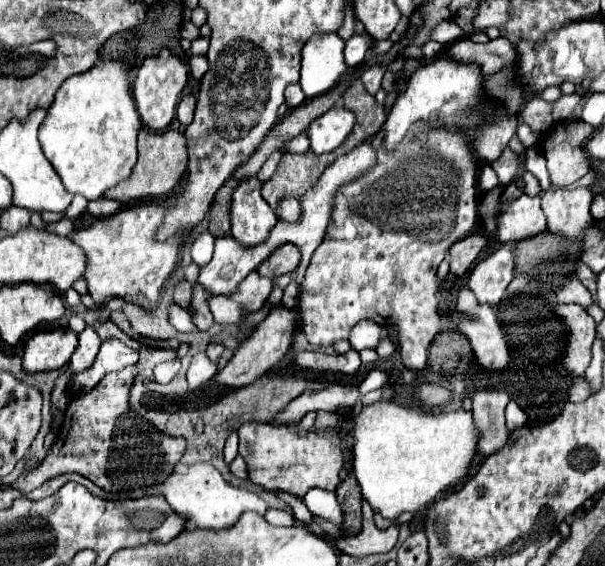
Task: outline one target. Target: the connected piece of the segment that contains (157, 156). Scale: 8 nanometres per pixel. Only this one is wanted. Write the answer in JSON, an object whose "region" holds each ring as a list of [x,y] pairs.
{"region":[[[140,129],[138,133],[138,163],[134,165],[130,177],[114,185],[104,193],[108,199],[116,199],[120,203],[130,203],[130,199],[156,199],[162,195],[168,195],[182,179],[188,165],[186,155],[186,137],[176,131],[164,131],[164,133],[152,133],[150,129]]]}

